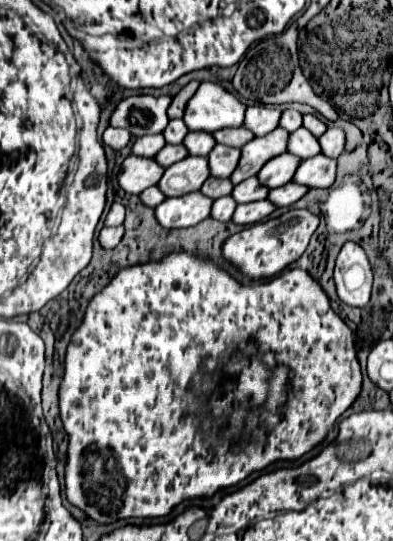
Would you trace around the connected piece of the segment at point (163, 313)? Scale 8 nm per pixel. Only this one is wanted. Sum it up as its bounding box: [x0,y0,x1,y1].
[59,253,361,525]

